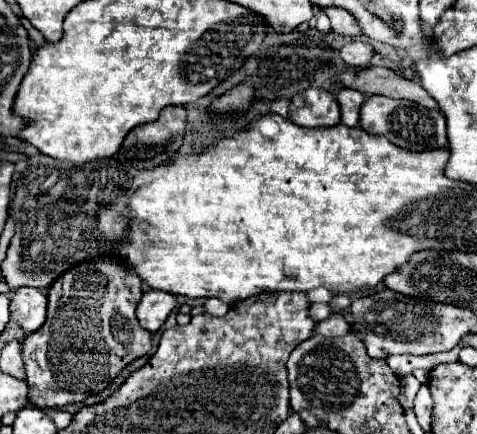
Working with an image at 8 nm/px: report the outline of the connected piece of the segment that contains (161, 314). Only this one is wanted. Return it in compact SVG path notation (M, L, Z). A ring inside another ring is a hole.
M162 290L144 292L136 308L140 326L150 332L156 332L168 318L168 314L174 310L174 306L176 306L176 296L170 292L162 292Z

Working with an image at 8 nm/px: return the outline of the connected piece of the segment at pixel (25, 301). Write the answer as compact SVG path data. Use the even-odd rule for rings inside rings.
M24 286L10 294L10 318L20 324L24 332L34 332L44 324L48 300L38 288Z

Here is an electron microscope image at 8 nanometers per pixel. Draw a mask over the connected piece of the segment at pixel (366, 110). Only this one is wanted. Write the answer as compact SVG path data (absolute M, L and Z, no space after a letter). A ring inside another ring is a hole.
M370 96L366 106L360 108L360 126L372 134L386 136L392 144L404 150L432 150L448 146L446 118L438 110L428 110L410 100L390 100L386 96Z

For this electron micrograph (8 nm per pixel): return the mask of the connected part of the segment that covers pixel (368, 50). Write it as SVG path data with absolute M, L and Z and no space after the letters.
M348 42L340 48L340 56L346 64L354 66L354 68L364 68L370 66L370 60L374 56L374 48L368 42Z

